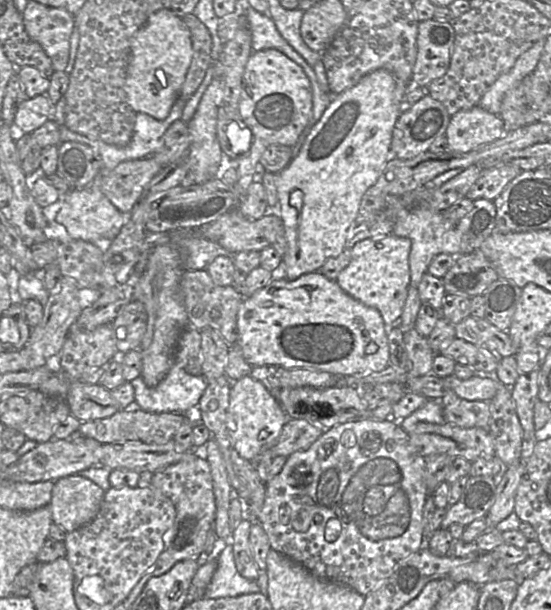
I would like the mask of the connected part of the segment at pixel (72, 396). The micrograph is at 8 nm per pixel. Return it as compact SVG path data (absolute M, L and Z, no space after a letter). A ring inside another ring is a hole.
M72 381L64 401L80 424L98 419L109 418L120 411L111 392L100 384L91 385Z

